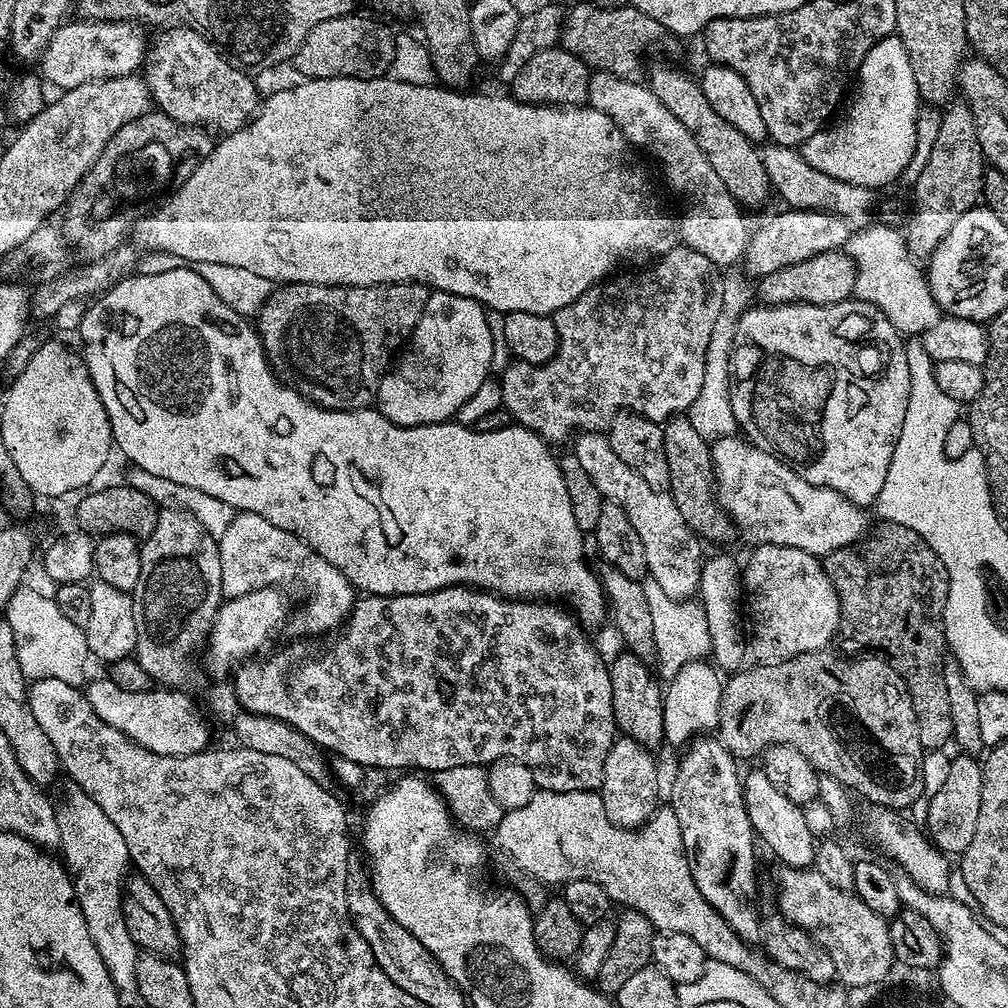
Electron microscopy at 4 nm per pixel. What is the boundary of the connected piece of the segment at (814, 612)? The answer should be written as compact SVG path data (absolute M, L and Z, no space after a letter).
M758 544L751 549L752 553L748 556L748 561L742 564L742 604L746 609L746 656L753 665L765 664L766 666L778 666L778 662L786 662L798 658L802 654L811 652L822 652L829 647L828 644L840 630L840 603L838 594L826 574L821 557L811 556L806 550L798 550L790 546L778 546L777 544Z

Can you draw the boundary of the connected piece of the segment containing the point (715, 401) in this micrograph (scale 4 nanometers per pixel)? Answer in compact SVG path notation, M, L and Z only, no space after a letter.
M726 282L723 286L722 307L717 321L713 325L713 333L710 334L710 343L706 350L706 367L702 374L702 387L698 397L688 407L686 413L694 430L707 440L717 440L723 436L733 435L738 428L733 414L731 397L731 368L729 358L733 348L734 334L737 332L738 318L751 307L754 300L754 288L748 284L732 284Z

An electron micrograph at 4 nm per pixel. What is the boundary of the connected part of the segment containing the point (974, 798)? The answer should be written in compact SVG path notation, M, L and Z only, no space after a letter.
M956 754L951 757L946 782L933 796L927 797L928 829L926 835L937 852L962 854L970 841L974 839L974 830L978 827L978 810L982 810L982 774L981 761L975 756Z

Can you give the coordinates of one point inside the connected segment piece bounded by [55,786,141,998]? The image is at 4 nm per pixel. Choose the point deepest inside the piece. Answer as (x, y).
(95, 856)

